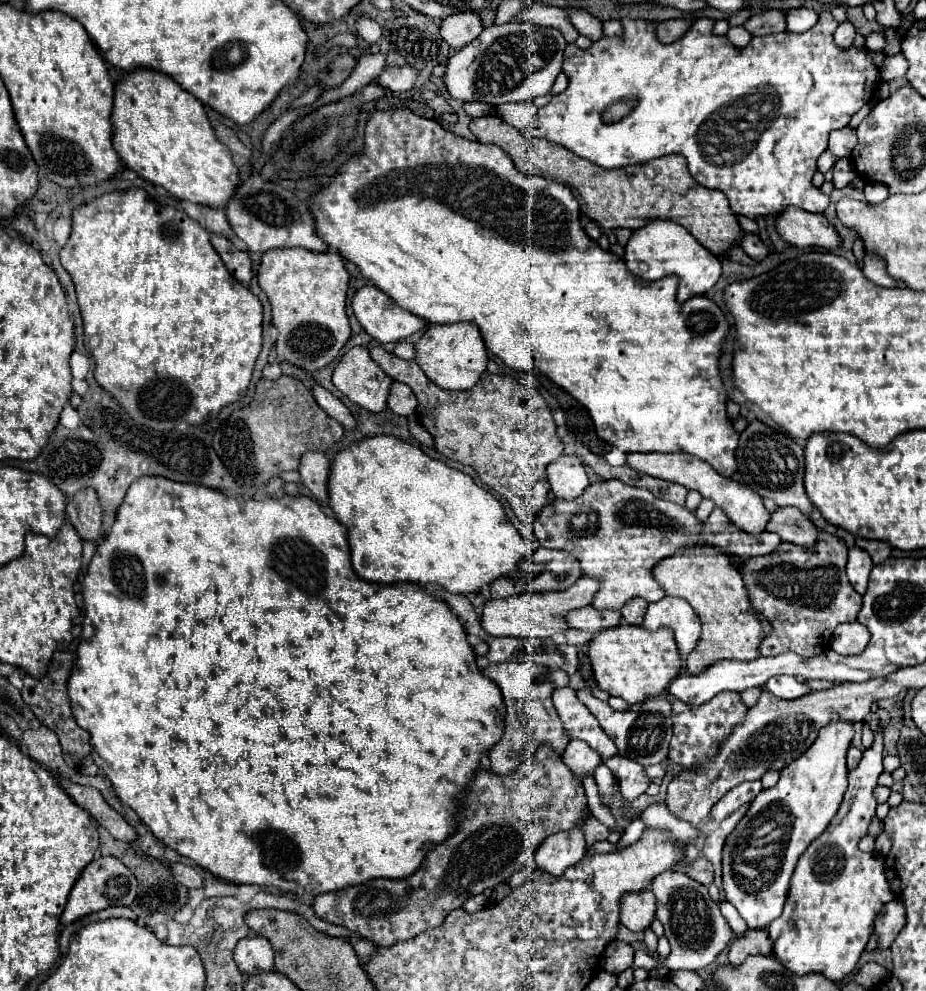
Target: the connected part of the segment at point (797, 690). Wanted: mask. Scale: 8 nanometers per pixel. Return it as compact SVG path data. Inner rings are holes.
M775 676L767 682L767 690L781 700L795 700L813 692L805 682L791 676Z

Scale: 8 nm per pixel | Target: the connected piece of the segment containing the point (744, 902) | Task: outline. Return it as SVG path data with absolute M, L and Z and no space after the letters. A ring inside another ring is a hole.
M833 716L833 720L821 728L805 756L799 756L781 770L777 786L757 794L745 818L727 838L723 850L723 890L725 898L737 908L749 928L767 928L781 916L799 856L837 814L847 788L845 754L853 736L853 722Z

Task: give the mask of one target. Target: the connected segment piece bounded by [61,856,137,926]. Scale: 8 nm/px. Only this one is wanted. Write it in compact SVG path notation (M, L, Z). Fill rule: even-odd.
M101 856L95 858L79 876L77 884L73 886L65 912L61 914L61 924L67 926L87 914L99 912L103 908L109 906L129 906L137 896L137 878L133 876L133 872L117 858L109 858L109 856Z

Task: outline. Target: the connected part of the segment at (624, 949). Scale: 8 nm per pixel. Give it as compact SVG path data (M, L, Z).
M613 940L605 954L603 954L603 968L607 972L617 972L621 974L623 970L627 970L633 964L633 948L621 940Z

